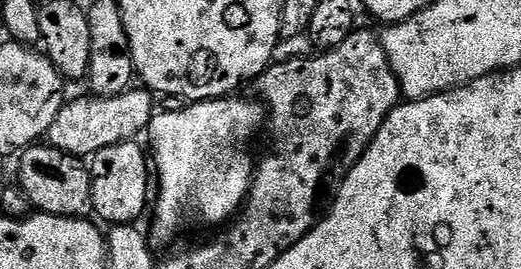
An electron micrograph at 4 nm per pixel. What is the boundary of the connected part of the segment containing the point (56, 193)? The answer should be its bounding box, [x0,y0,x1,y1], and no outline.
[16,143,91,218]

